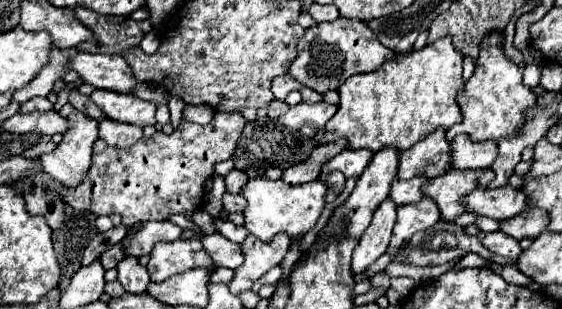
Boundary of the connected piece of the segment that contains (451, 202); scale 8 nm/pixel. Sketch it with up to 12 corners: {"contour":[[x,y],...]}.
{"contour":[[449,168],[423,184],[443,220],[465,214],[461,198],[487,188],[491,170]]}

